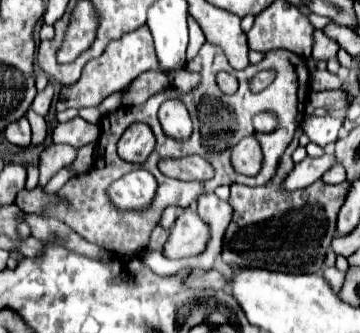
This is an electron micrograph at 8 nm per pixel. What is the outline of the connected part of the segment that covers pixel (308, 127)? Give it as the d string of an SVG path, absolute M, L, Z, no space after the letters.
M327 112L325 116L305 116L301 128L309 136L311 142L325 148L327 144L333 144L337 140L337 132L339 132L341 124L343 124L343 120L339 116Z

